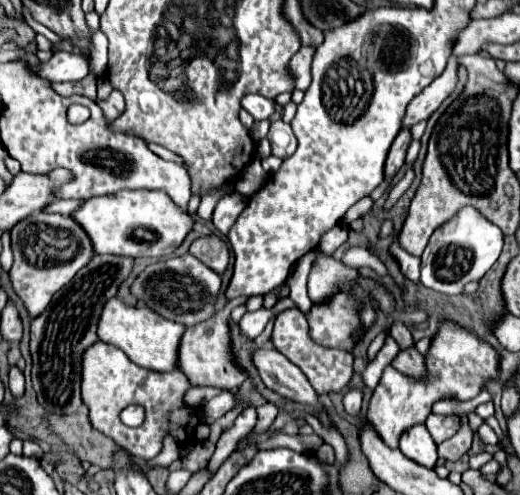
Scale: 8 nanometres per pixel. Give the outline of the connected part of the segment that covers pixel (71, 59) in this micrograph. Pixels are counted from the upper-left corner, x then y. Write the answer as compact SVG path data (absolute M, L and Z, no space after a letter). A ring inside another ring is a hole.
M59 50L53 54L53 58L39 68L33 68L41 78L47 78L51 82L75 82L85 78L85 58L81 54L69 52L69 50Z

